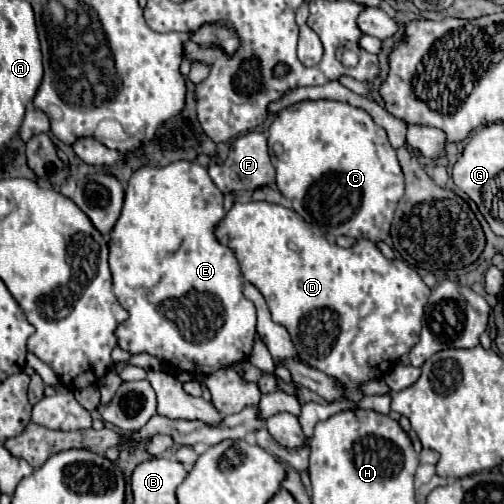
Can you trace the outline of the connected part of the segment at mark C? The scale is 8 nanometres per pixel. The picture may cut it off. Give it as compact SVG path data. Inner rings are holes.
M303 100L291 104L275 116L269 126L267 144L277 170L277 188L307 224L329 236L353 236L371 242L387 238L397 202L403 196L403 172L385 130L365 110L339 100Z

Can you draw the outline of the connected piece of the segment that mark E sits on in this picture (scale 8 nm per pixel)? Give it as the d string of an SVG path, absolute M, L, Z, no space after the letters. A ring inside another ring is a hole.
M179 160L179 162L171 162L169 166L163 166L163 168L143 166L133 172L133 176L129 178L127 190L125 190L125 204L123 204L121 216L109 234L109 268L113 274L113 290L115 290L119 304L129 312L129 318L125 322L121 322L121 326L117 326L117 330L115 330L117 344L125 352L129 352L131 356L143 354L143 352L151 354L163 362L173 364L175 368L179 368L183 372L189 372L191 376L205 376L205 374L211 374L213 370L227 368L227 366L233 366L233 364L249 358L249 354L253 350L253 336L255 336L255 306L253 306L253 302L249 302L243 296L245 280L243 280L243 274L241 274L241 268L239 268L239 262L237 262L233 250L229 246L219 244L219 240L215 238L215 228L223 216L225 216L225 210L223 210L221 190L209 178L207 168L203 168L195 162Z

